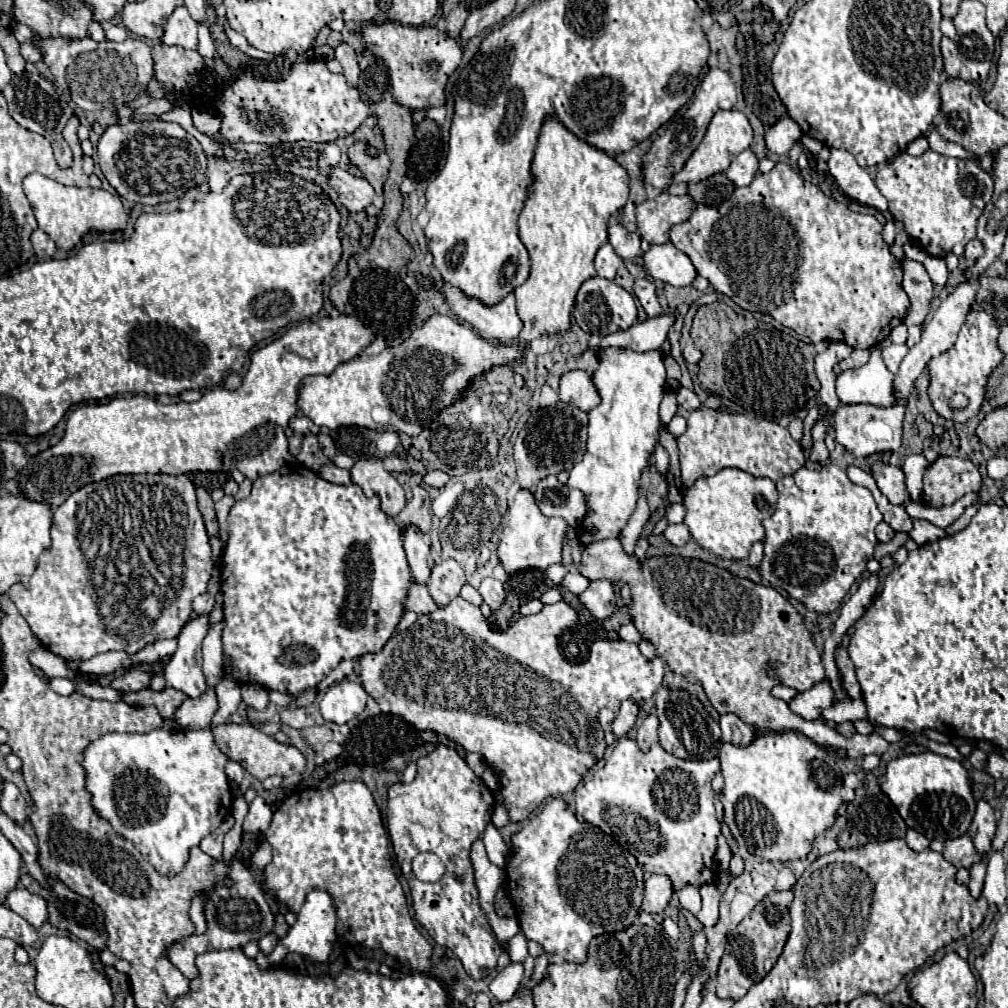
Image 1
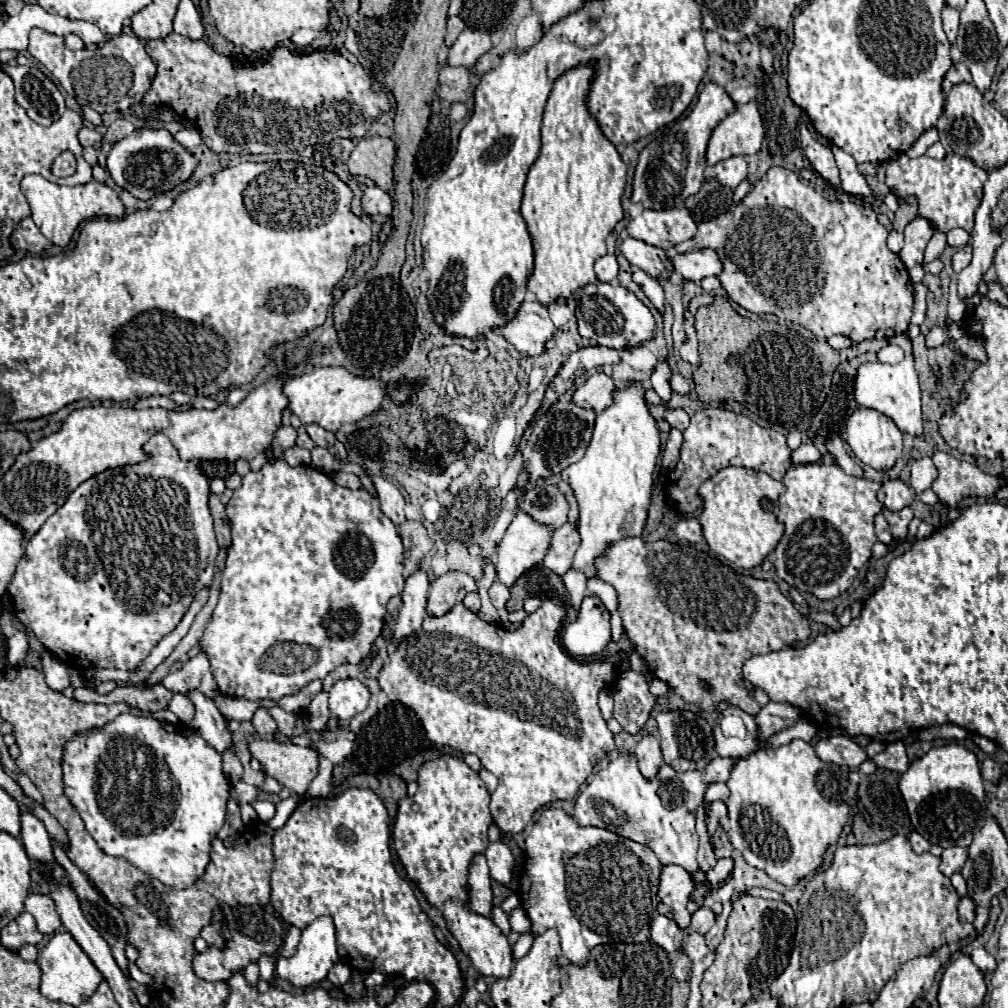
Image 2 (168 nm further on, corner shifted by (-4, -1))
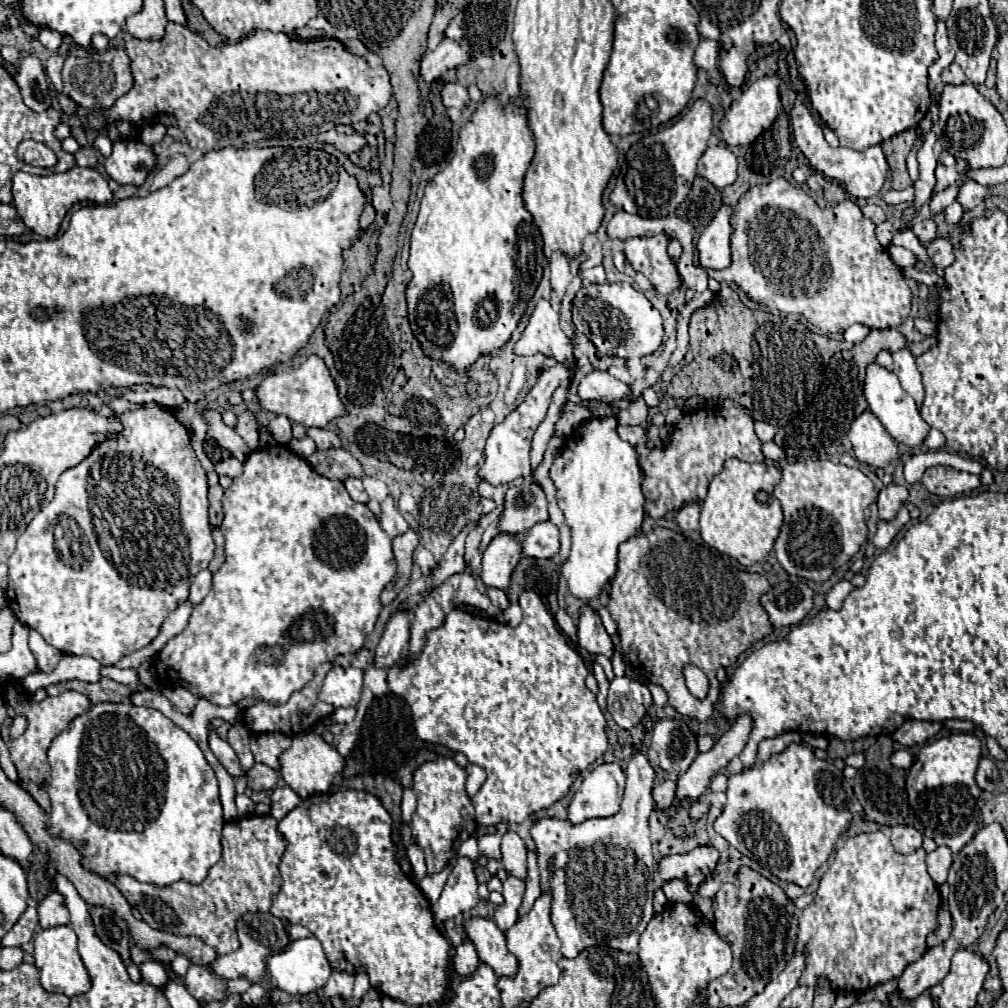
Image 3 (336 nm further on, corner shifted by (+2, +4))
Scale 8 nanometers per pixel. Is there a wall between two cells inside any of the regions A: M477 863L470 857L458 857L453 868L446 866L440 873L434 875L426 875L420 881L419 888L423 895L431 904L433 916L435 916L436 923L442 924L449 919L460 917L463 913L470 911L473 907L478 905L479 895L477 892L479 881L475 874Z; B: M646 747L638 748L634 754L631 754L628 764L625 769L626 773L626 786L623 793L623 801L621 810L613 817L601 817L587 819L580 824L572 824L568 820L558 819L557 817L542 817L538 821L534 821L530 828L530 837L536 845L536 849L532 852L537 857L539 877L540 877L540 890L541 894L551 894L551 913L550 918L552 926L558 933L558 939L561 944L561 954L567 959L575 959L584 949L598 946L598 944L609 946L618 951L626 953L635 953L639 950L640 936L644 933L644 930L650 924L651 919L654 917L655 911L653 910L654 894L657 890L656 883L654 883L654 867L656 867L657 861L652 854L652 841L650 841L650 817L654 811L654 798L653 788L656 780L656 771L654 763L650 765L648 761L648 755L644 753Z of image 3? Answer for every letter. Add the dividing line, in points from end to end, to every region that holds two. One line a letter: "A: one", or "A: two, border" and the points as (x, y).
A: two, border (451, 868), (438, 898), (431, 904)
B: one

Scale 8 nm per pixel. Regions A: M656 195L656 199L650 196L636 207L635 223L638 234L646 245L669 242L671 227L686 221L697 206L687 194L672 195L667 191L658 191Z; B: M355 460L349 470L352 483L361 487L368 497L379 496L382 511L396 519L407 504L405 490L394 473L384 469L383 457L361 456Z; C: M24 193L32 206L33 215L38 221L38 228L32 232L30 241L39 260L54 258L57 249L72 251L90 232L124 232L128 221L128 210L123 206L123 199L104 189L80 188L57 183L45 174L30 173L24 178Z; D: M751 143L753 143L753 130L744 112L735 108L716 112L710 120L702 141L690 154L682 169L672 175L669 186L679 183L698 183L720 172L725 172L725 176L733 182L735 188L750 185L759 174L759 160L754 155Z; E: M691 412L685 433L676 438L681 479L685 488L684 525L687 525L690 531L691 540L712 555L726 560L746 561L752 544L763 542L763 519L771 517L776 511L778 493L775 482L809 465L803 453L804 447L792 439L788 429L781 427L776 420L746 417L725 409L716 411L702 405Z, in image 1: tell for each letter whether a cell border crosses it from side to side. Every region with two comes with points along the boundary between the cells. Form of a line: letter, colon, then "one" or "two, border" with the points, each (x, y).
A: one
B: one
C: two, border (38, 228), (41, 228), (58, 248)
D: two, border (750, 148), (742, 150), (729, 163), (725, 171)
E: two, border (775, 481), (755, 476), (737, 467), (727, 467), (713, 474), (700, 476), (685, 488)

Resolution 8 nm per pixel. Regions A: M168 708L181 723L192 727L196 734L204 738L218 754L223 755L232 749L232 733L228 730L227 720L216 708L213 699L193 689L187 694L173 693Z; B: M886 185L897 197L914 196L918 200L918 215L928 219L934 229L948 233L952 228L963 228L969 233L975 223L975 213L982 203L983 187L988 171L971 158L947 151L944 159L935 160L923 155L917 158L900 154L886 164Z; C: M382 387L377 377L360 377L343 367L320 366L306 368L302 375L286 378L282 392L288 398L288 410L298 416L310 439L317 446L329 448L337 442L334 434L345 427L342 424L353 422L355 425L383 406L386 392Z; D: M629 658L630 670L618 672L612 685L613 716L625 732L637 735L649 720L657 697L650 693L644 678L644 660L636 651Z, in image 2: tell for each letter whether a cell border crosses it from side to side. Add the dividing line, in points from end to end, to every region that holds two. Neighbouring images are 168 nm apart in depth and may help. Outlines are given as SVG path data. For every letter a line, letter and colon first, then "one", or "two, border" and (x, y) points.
A: two, border (187, 694), (194, 707), (193, 717), (189, 724)
B: one
C: two, border (305, 427), (309, 423), (317, 423), (334, 433)
D: one

